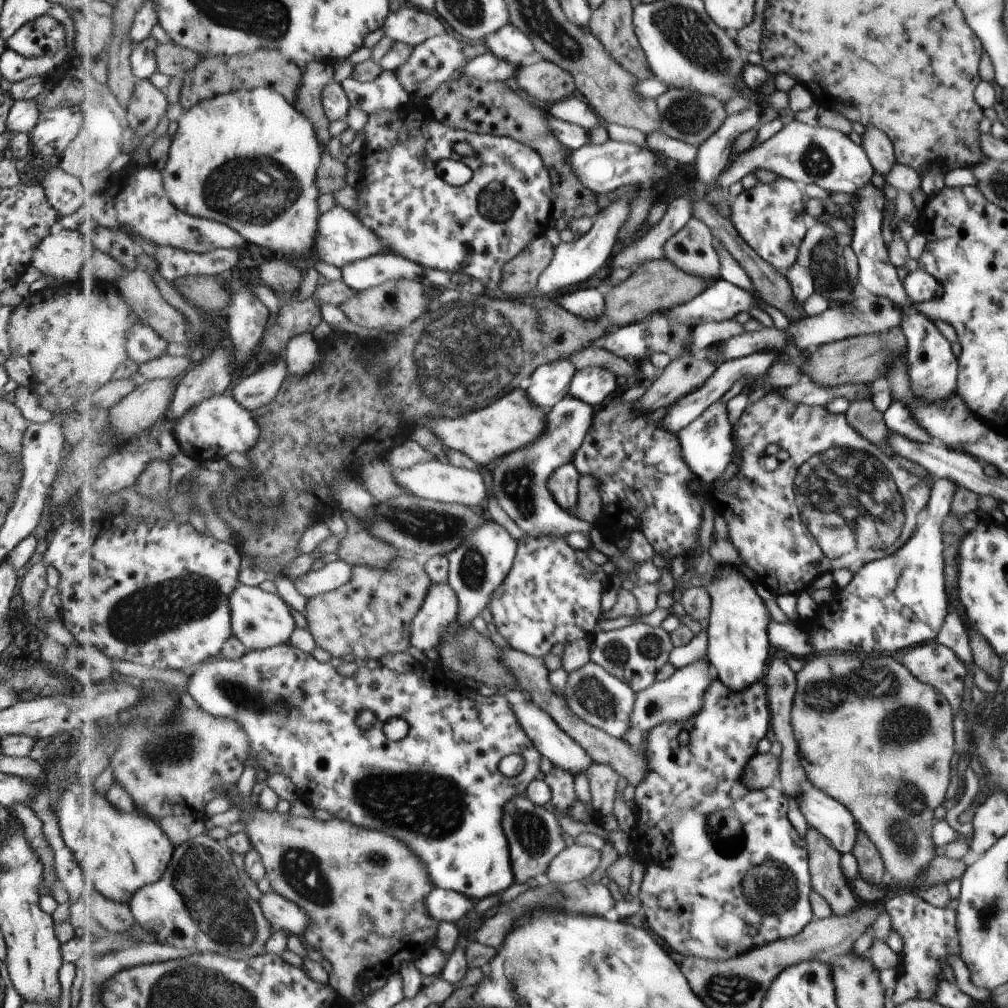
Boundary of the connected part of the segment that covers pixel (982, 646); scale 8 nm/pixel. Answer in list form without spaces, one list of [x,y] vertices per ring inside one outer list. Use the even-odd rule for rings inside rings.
[[[967,627],[965,630],[968,634],[968,643],[975,668],[999,680],[1002,663],[998,654],[995,654],[987,639],[983,638],[977,631],[974,631],[971,627]]]

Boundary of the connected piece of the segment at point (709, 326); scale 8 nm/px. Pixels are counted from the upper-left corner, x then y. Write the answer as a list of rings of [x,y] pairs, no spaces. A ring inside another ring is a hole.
[[[736,319],[721,322],[702,322],[692,331],[689,353],[702,355],[707,348],[720,341],[728,341],[745,333],[743,324]]]

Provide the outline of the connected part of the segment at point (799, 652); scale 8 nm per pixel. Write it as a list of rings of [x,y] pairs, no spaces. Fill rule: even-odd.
[[[770,619],[767,632],[771,648],[780,651],[784,656],[789,655],[803,661],[814,655],[808,634],[793,623],[779,624]]]

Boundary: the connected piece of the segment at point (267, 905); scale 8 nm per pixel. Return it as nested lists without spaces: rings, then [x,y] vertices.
[[[273,888],[264,892],[259,900],[262,911],[271,921],[272,928],[288,930],[302,939],[309,922],[307,911],[296,905],[292,900],[285,898]]]

